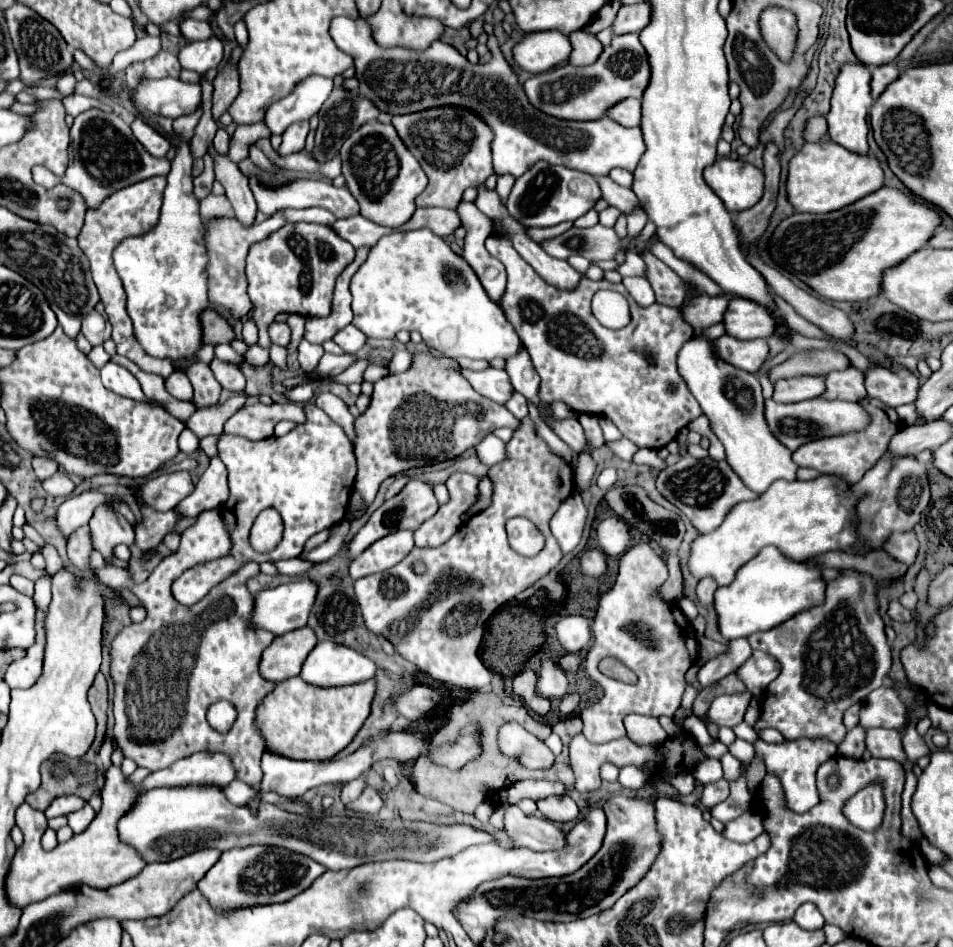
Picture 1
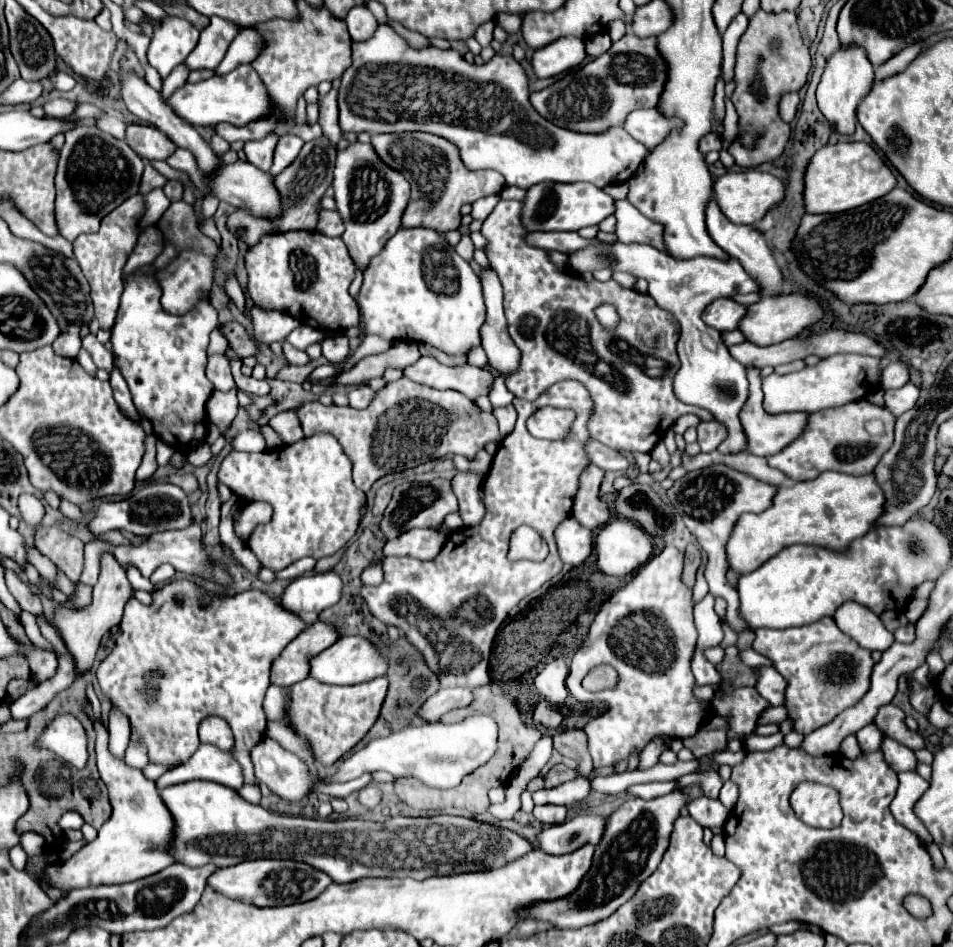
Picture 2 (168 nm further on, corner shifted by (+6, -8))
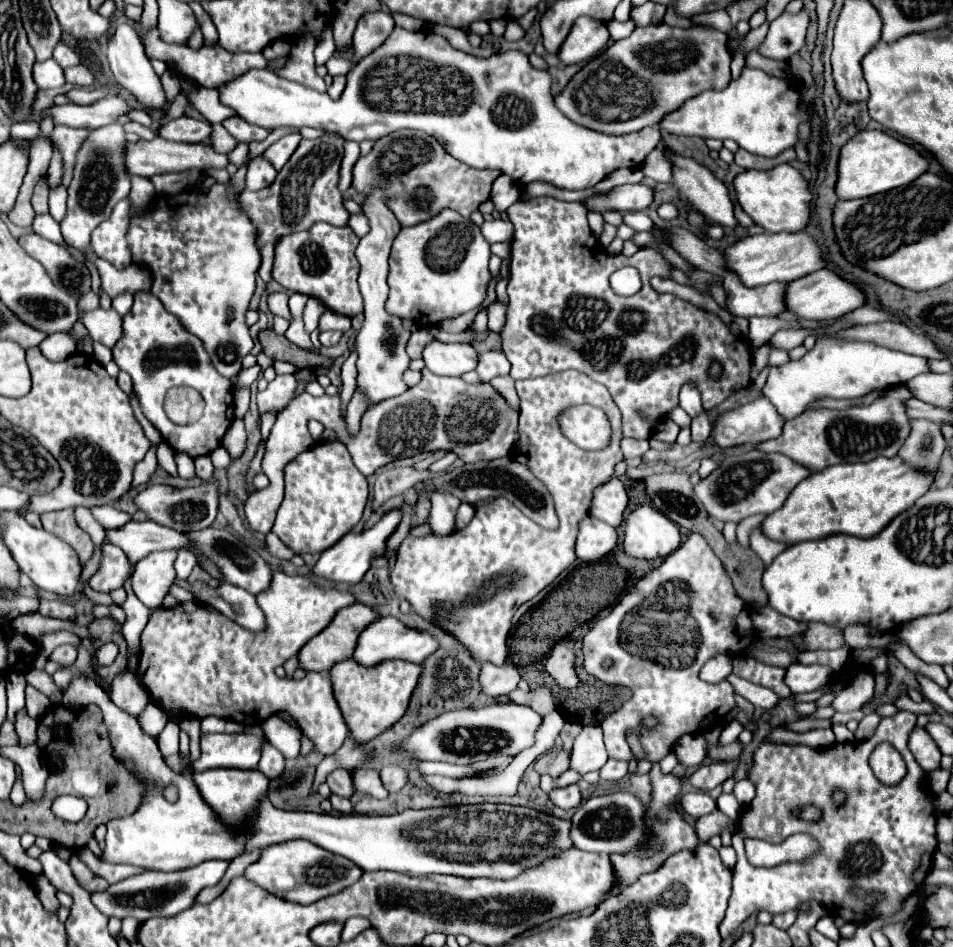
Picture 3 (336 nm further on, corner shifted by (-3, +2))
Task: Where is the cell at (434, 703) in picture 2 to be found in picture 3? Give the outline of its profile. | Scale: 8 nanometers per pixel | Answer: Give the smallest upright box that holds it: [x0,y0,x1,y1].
[479,664,521,696]

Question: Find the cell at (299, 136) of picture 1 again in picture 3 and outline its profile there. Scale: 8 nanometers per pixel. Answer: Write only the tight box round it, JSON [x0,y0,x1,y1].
[263,134,303,170]

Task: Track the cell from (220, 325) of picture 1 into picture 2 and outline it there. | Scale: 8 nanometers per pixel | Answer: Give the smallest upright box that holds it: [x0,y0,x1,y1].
[222,322,260,358]

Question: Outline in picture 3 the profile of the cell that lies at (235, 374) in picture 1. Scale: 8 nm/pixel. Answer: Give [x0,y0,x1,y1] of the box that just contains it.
[127,184,261,376]

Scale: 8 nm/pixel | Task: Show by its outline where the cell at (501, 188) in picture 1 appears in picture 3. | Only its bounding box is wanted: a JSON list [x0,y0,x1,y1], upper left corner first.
[480,219,513,244]

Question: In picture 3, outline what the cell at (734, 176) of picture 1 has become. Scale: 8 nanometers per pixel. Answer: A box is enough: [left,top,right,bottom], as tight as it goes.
[733,164,811,234]

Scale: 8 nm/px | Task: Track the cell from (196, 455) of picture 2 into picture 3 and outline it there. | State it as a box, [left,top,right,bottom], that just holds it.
[195,456,213,480]

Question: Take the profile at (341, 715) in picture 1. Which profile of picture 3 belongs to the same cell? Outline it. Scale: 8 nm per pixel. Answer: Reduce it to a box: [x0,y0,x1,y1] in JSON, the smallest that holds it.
[329,660,421,742]

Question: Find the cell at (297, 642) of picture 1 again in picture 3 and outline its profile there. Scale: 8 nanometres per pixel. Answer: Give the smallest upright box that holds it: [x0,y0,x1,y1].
[297,604,377,672]

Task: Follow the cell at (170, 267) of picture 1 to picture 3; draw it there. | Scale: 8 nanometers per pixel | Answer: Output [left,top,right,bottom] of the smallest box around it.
[113,292,233,458]

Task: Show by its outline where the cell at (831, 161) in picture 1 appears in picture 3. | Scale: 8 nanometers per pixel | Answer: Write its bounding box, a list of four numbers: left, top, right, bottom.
[835,130,927,200]

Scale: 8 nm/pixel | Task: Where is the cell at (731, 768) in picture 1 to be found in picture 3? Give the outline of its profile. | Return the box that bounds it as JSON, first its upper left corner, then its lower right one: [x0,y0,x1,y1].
[733,778,755,804]

